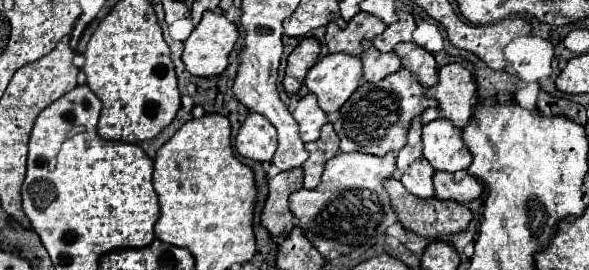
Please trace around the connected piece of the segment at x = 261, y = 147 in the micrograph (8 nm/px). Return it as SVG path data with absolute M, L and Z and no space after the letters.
M250 113L236 137L236 151L254 161L272 161L278 147L276 129L260 113Z

